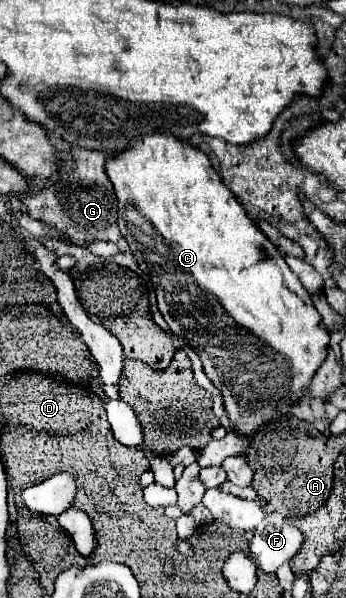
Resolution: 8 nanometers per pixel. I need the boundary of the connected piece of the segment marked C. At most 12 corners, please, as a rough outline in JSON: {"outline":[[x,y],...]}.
{"outline":[[210,158],[104,170],[172,336],[250,438],[328,328]]}

